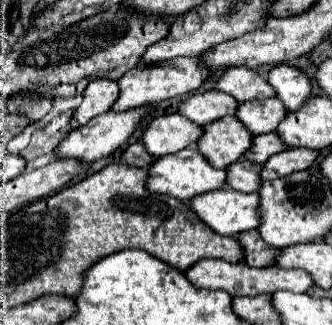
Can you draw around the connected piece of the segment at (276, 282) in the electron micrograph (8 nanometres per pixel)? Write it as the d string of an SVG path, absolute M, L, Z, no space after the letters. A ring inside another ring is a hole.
M203 259L195 263L189 271L185 271L187 279L191 279L193 285L201 289L225 289L233 297L237 295L261 295L261 293L275 293L275 291L291 291L291 293L305 293L313 283L313 277L303 269L283 269L283 267L249 267L245 263L227 263L221 259Z

